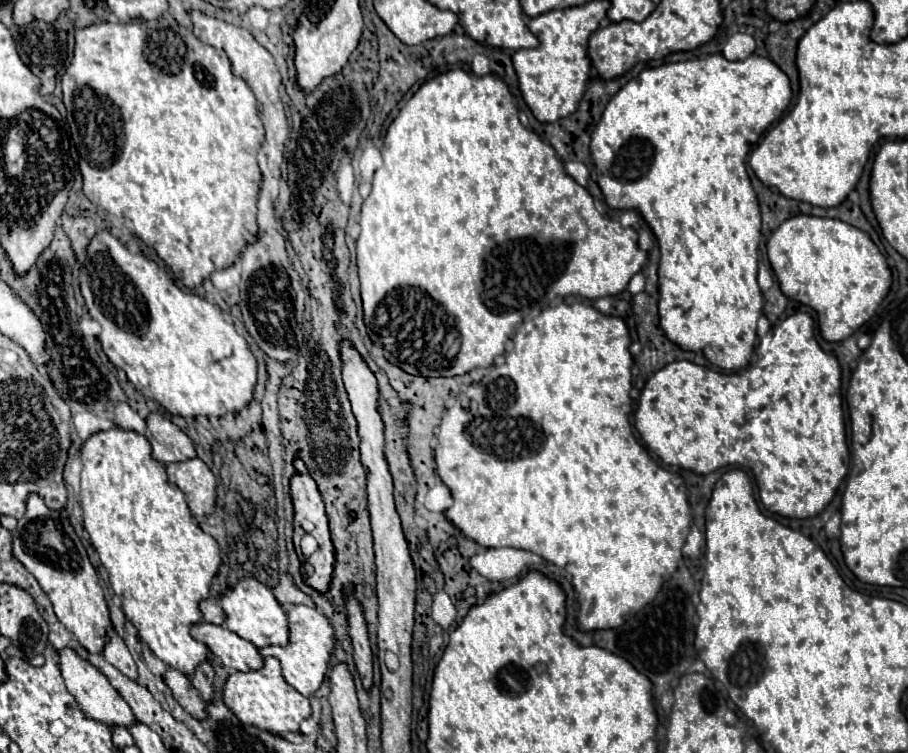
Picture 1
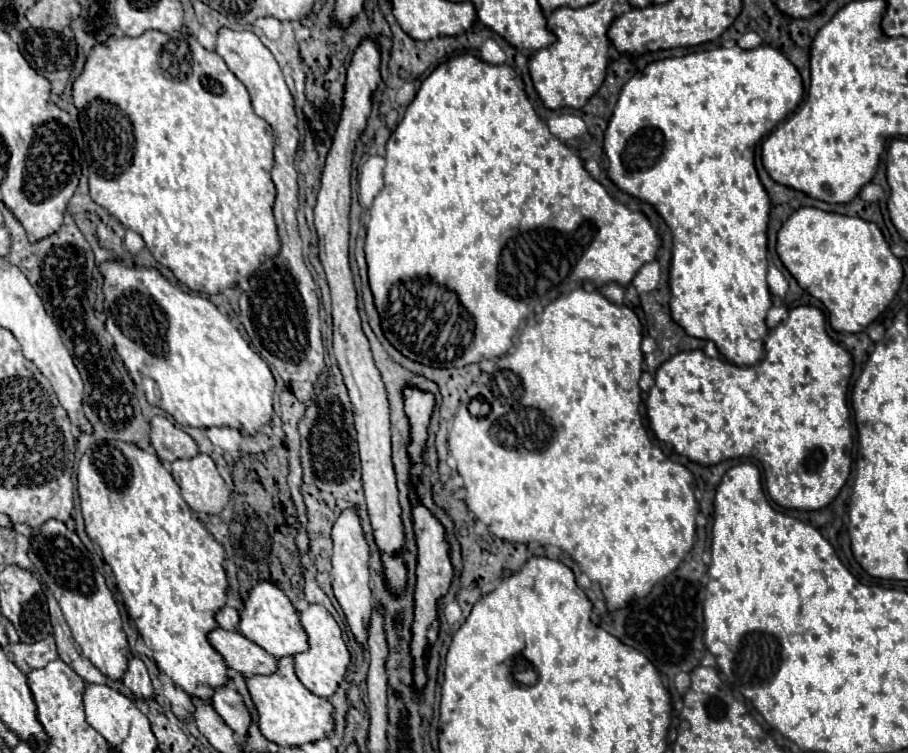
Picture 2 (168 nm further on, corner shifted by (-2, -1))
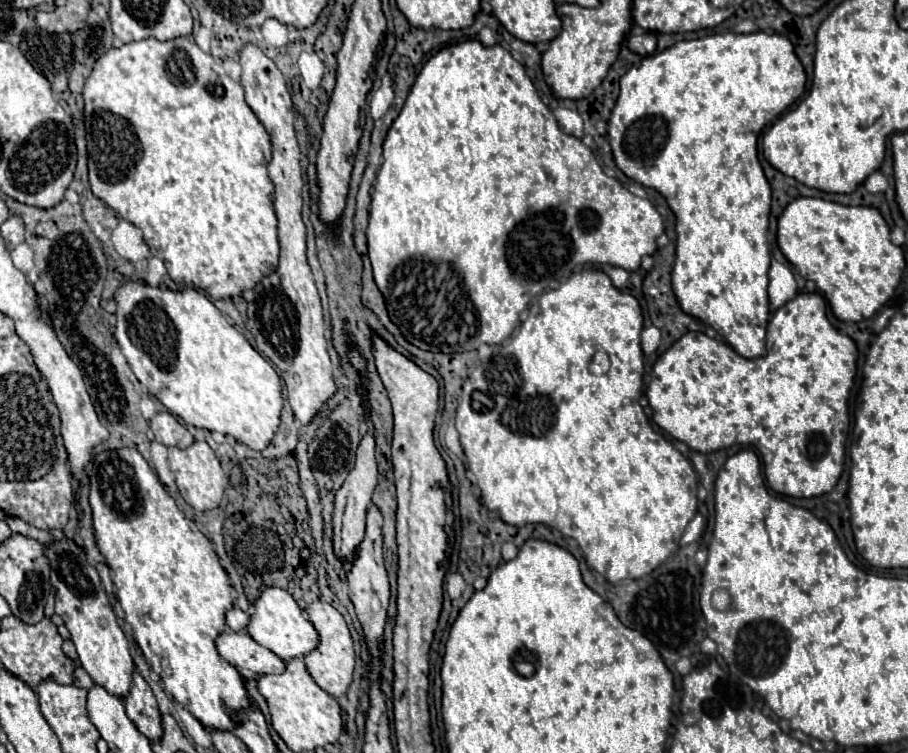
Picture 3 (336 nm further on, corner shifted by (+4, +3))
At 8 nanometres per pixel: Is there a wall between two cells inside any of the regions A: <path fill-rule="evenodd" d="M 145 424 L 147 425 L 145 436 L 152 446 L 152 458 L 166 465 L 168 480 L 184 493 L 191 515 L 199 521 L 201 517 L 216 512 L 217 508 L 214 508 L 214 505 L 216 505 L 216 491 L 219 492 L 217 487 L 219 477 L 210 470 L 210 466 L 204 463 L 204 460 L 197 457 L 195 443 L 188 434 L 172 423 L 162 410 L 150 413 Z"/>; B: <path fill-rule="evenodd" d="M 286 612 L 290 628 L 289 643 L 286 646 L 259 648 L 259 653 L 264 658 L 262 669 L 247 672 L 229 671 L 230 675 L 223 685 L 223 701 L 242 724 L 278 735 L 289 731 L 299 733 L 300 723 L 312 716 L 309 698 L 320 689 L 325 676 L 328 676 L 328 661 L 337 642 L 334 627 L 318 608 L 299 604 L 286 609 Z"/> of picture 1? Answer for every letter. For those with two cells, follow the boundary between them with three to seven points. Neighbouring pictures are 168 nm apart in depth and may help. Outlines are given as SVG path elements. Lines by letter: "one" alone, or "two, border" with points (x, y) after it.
A: two, border (196, 456), (183, 461), (169, 462), (166, 465)
B: two, border (263, 656), (273, 656), (280, 664), (283, 678), (299, 692), (309, 697)

